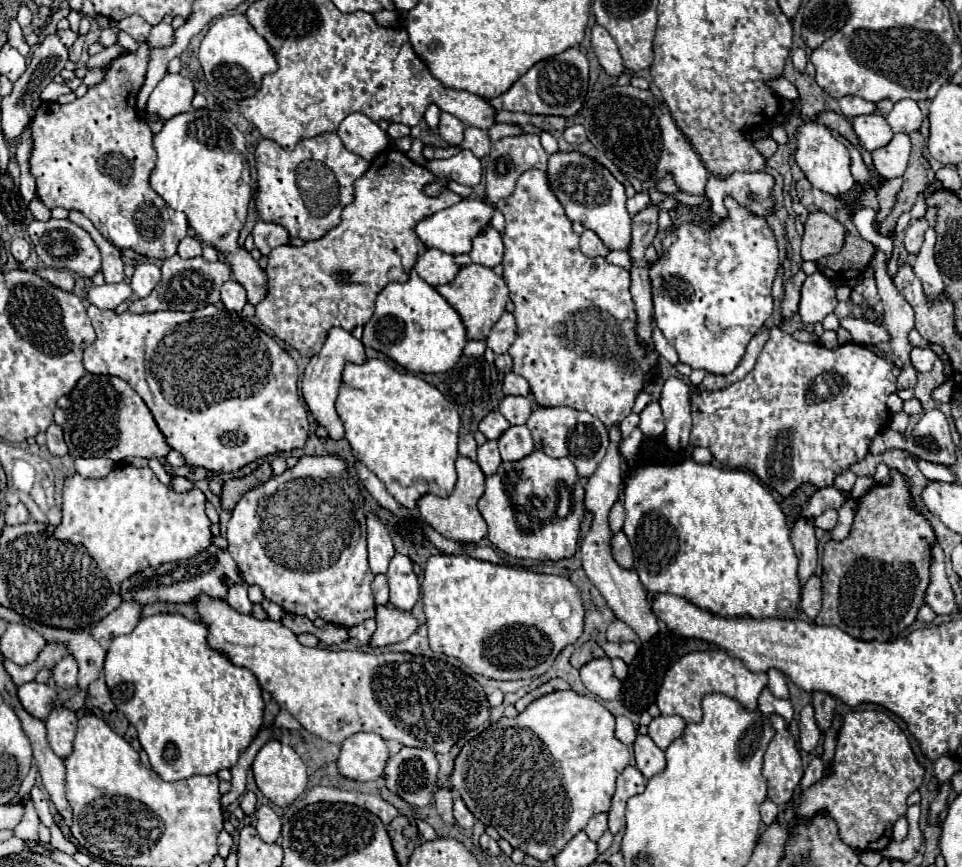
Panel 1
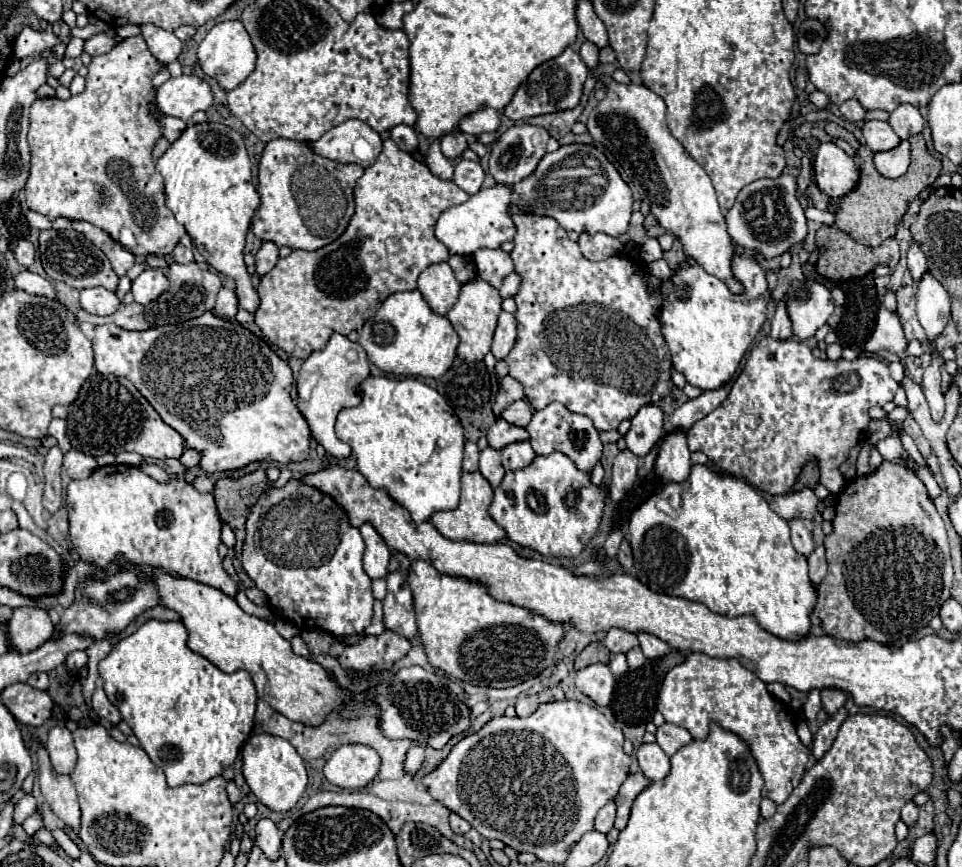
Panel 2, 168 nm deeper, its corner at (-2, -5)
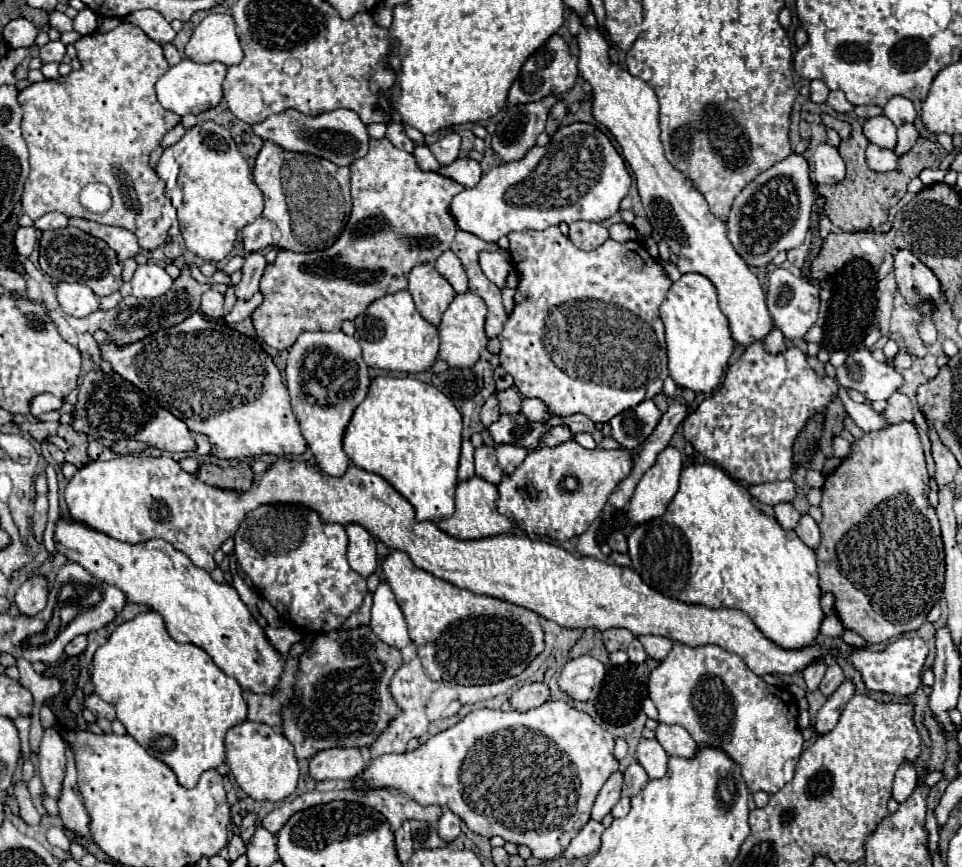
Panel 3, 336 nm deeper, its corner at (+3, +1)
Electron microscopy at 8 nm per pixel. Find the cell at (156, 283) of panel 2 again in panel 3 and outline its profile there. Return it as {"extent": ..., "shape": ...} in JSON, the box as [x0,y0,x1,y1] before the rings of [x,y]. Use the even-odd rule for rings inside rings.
{"extent":[130,263,172,299],"shape":[[[146,263],[146,265],[138,265],[130,283],[132,283],[134,297],[156,299],[172,287],[172,277],[164,271],[164,267],[154,265],[154,263]]]}

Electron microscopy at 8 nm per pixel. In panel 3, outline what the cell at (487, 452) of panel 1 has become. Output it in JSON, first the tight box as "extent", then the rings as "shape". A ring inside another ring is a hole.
{"extent":[474,445,502,485],"shape":[[[482,445],[480,449],[476,449],[474,459],[476,459],[476,475],[490,481],[490,483],[494,483],[494,485],[498,485],[500,479],[502,479],[502,469],[496,463],[494,449]]]}

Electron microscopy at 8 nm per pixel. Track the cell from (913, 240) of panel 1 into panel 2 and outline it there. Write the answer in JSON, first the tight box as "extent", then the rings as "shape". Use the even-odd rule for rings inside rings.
{"extent":[907,241,927,283],"shape":[[[913,241],[911,247],[909,247],[909,253],[907,253],[907,265],[909,265],[909,271],[913,275],[913,281],[917,283],[921,279],[921,275],[927,271],[927,259],[921,251],[921,247]]]}

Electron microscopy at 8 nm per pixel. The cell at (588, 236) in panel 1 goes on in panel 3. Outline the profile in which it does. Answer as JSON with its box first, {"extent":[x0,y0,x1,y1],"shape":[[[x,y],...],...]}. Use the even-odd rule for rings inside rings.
{"extent":[570,221,608,251],"shape":[[[576,221],[570,225],[570,241],[582,249],[592,251],[600,247],[608,239],[608,229],[602,223],[588,223],[588,221]]]}

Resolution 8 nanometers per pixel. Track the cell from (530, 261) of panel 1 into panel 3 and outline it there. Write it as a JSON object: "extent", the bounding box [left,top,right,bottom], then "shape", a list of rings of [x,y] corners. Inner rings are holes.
{"extent":[498,227,672,423],"shape":[[[548,227],[544,231],[520,231],[520,233],[510,233],[508,235],[510,239],[510,255],[512,255],[512,261],[514,261],[514,267],[520,275],[520,283],[518,283],[518,289],[516,289],[516,305],[514,305],[514,311],[510,315],[510,319],[506,321],[504,325],[504,331],[498,335],[500,343],[502,343],[502,349],[500,349],[500,365],[514,377],[514,385],[518,387],[518,391],[524,395],[524,397],[538,397],[540,401],[544,401],[544,405],[548,407],[548,413],[554,413],[554,415],[574,415],[574,413],[584,413],[586,417],[590,417],[594,423],[608,423],[614,415],[630,409],[630,407],[636,407],[638,403],[646,401],[646,399],[652,399],[654,395],[658,395],[662,391],[662,383],[664,379],[668,377],[668,367],[666,367],[666,343],[664,343],[664,325],[662,325],[662,319],[658,315],[658,307],[660,303],[664,301],[668,289],[672,287],[672,281],[670,277],[666,275],[664,267],[660,265],[658,259],[654,259],[648,249],[640,243],[640,241],[626,241],[626,243],[618,243],[618,241],[612,241],[612,239],[606,239],[598,249],[594,251],[580,251],[578,247],[572,245],[572,241],[568,237],[564,237],[560,233],[558,227]],[[598,347],[606,347],[608,353],[604,353],[602,357],[608,357],[606,361],[598,359],[596,355],[596,349]],[[602,363],[612,363],[612,373],[604,373],[604,367]],[[622,369],[622,373],[628,373],[628,377],[620,377],[616,381],[616,371]]]}

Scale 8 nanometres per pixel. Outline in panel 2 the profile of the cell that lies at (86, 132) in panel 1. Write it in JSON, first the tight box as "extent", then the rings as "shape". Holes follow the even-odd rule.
{"extent":[25,35,185,257],"shape":[[[141,35],[123,39],[109,53],[95,55],[89,73],[87,87],[81,95],[67,101],[57,97],[37,99],[31,105],[31,169],[25,183],[25,199],[29,209],[45,215],[49,221],[57,217],[81,219],[105,229],[117,243],[129,249],[137,257],[171,255],[179,239],[185,235],[185,227],[177,223],[173,213],[165,207],[163,177],[155,171],[153,145],[161,137],[155,115],[149,113],[149,101],[153,97],[151,79],[157,73],[159,63],[149,53]]]}

